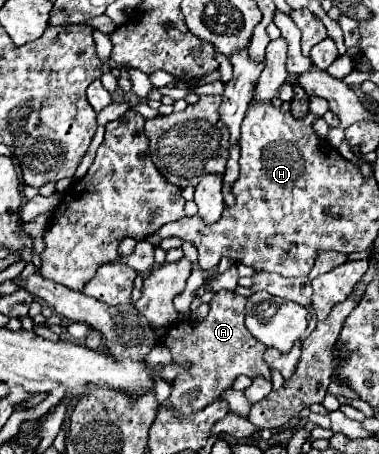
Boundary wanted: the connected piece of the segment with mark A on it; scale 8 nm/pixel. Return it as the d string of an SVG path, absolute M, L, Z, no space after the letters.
M220 291L212 297L210 313L202 323L188 319L172 325L166 331L164 343L168 345L174 363L190 363L190 369L184 371L172 385L170 401L178 413L190 415L204 409L222 391L226 391L226 387L230 387L238 375L270 377L270 367L264 361L266 347L246 331L244 307L246 297Z

